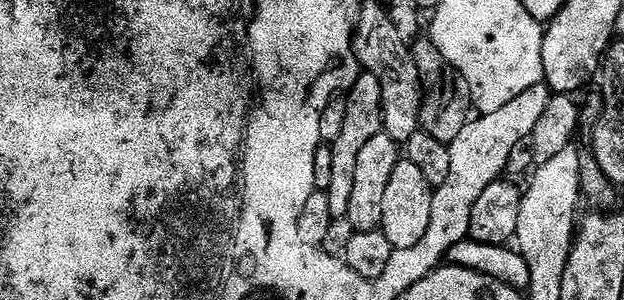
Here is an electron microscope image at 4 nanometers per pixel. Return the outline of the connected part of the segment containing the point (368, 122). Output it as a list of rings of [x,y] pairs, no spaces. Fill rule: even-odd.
[[[361,72],[351,89],[346,93],[346,119],[342,123],[342,135],[331,142],[332,166],[328,169],[326,192],[330,203],[332,218],[347,218],[350,207],[350,195],[354,191],[354,171],[358,168],[358,155],[374,135],[384,127],[384,88],[378,83],[376,74]]]

